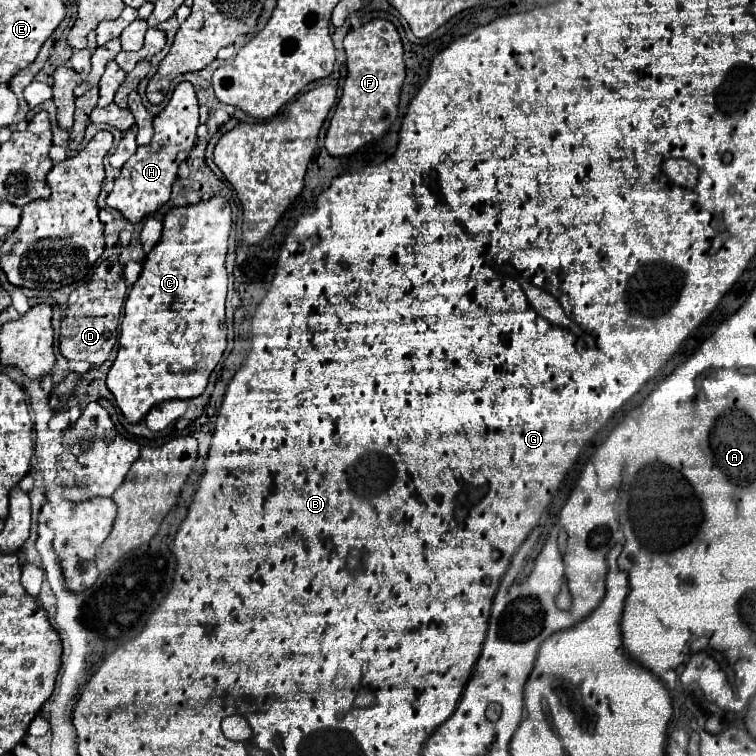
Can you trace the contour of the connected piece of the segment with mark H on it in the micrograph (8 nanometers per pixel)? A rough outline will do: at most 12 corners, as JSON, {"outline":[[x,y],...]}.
{"outline":[[189,82],[153,118],[155,134],[123,164],[107,204],[133,224],[171,196],[195,146]]}

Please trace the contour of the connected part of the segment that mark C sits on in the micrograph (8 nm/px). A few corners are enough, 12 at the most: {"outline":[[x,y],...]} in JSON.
{"outline":[[223,196],[171,208],[107,374],[129,424],[227,346]]}

